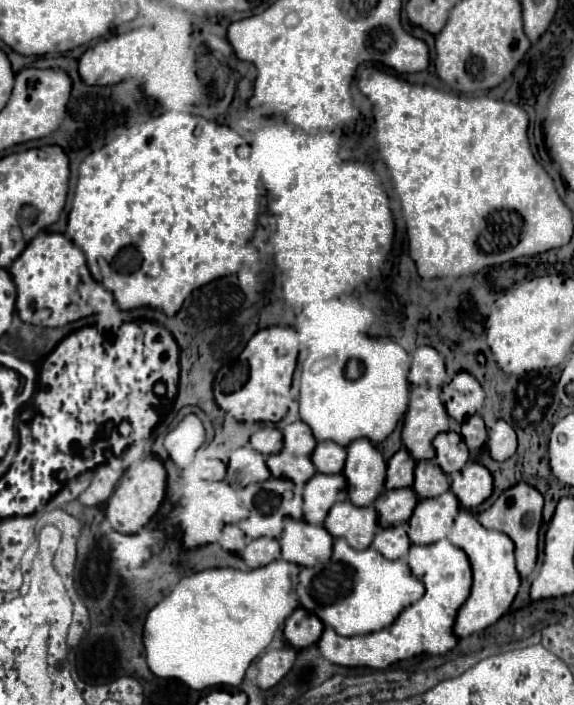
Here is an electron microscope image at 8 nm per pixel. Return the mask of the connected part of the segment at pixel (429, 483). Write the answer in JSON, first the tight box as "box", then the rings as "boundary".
{"box":[413,461,449,499],"boundary":[[[419,461],[415,467],[413,491],[419,499],[429,499],[445,493],[449,489],[447,475],[435,465],[435,461]]]}

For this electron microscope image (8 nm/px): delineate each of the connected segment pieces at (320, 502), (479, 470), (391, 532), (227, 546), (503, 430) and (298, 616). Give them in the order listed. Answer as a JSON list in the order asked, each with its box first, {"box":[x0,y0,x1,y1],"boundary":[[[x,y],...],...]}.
[{"box":[303,473,345,525],"boundary":[[[317,473],[303,489],[303,519],[307,523],[323,525],[327,511],[337,503],[345,501],[345,477],[337,475],[321,475]]]},{"box":[451,463,493,507],"boundary":[[[469,463],[451,475],[451,489],[463,507],[477,507],[491,495],[493,479],[483,465]]]},{"box":[373,525,411,559],"boundary":[[[399,525],[399,527],[387,527],[379,531],[373,539],[373,547],[377,547],[377,551],[385,555],[385,559],[401,559],[407,555],[411,541],[407,537],[405,527]]]},{"box":[219,525,245,553],"boundary":[[[227,525],[225,531],[223,531],[223,537],[219,539],[219,545],[225,551],[237,553],[237,551],[241,551],[245,547],[245,535],[237,525]]]},{"box":[487,419,517,461],"boundary":[[[499,419],[487,435],[487,449],[491,459],[495,461],[505,461],[513,455],[513,451],[517,449],[517,437],[515,431],[509,423],[505,423],[503,419]]]},{"box":[285,607,323,649],"boundary":[[[303,607],[295,609],[289,619],[285,621],[285,639],[295,647],[295,649],[303,649],[309,645],[315,645],[317,639],[321,637],[323,631],[323,623],[321,619],[317,619],[311,611],[305,611]]]}]

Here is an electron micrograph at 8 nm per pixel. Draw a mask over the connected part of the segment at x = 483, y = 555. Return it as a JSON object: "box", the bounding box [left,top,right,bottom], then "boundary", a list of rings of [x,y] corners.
{"box":[451,511,519,637],"boundary":[[[461,511],[455,519],[453,531],[451,531],[451,543],[459,549],[463,549],[469,557],[471,569],[473,569],[473,585],[467,601],[457,613],[453,633],[455,637],[467,637],[471,633],[477,633],[489,625],[493,625],[513,603],[517,589],[519,589],[519,573],[515,569],[515,555],[513,555],[513,541],[501,533],[485,529],[469,511]]]}

